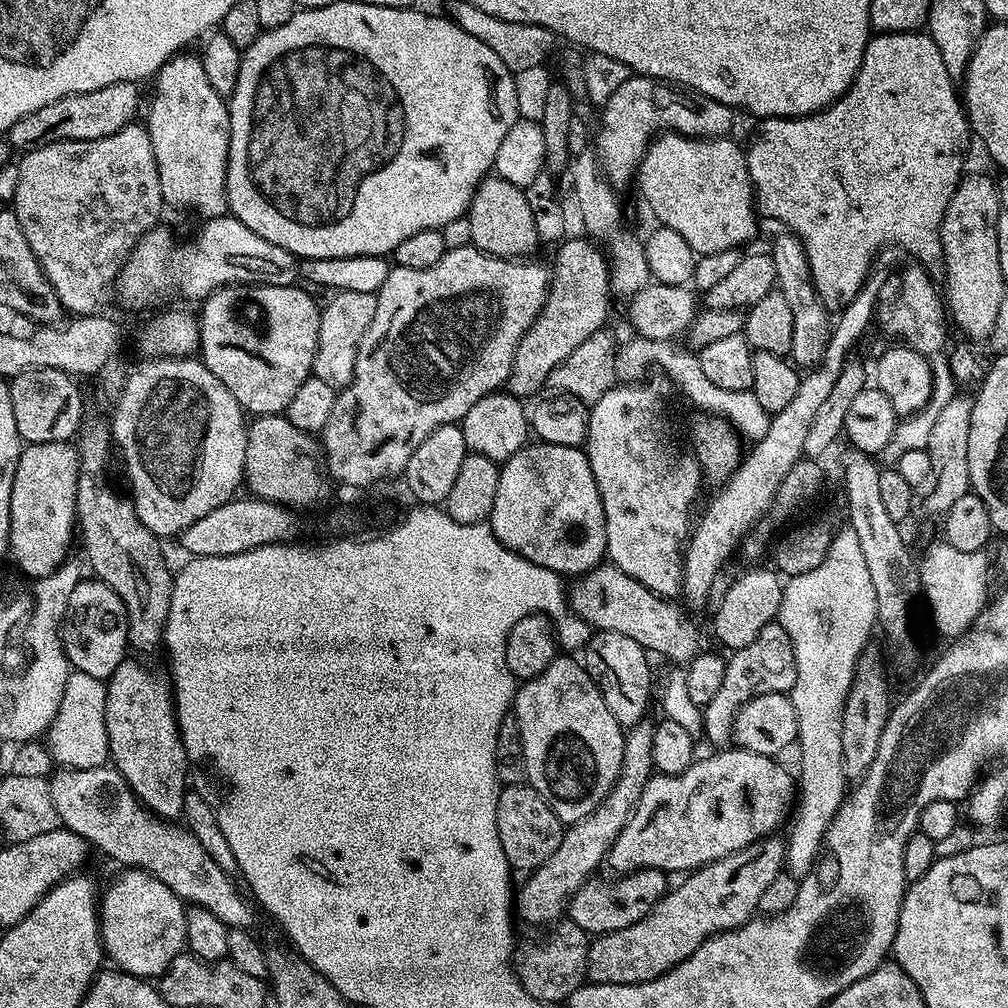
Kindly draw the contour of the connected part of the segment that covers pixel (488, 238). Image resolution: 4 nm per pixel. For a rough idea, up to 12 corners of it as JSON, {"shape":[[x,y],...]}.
{"shape":[[489,174],[468,207],[471,247],[504,260],[541,243],[529,193]]}

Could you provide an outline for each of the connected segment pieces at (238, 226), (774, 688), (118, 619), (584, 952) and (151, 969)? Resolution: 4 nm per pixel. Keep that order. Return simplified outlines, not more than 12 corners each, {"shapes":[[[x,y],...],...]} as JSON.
{"shapes":[[[237,216],[176,244],[152,228],[120,272],[128,308],[175,292],[293,287],[297,259]],[[765,624],[727,657],[703,709],[712,746],[729,743],[737,709],[796,681],[784,625]],[[81,579],[62,625],[77,673],[103,682],[129,651],[124,604]],[[589,933],[540,936],[514,960],[520,985],[549,1006],[585,983]],[[123,869],[100,898],[105,953],[158,978],[185,951],[185,903]]]}

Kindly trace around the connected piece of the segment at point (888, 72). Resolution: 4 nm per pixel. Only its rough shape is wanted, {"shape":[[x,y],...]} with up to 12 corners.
{"shape":[[927,31],[761,119],[758,208],[825,309],[930,230],[970,126]]}

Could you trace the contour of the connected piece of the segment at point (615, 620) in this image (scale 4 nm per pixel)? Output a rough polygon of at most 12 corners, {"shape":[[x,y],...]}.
{"shape":[[601,562],[570,588],[596,630],[687,664],[702,632],[689,613]]}

